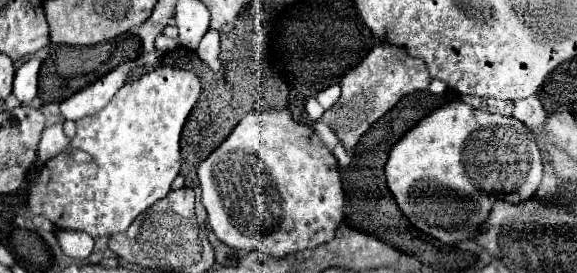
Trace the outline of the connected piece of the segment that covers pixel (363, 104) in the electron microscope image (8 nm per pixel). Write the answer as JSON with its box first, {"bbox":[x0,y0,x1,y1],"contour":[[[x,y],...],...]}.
{"bbox":[320,44,430,150],"contour":[[[378,44],[370,50],[370,54],[352,68],[340,82],[342,94],[340,100],[324,112],[320,122],[328,124],[338,140],[342,142],[344,150],[350,150],[356,146],[360,136],[378,120],[382,118],[390,108],[396,106],[400,98],[406,94],[412,94],[416,90],[426,90],[430,86],[430,74],[420,58],[410,58],[404,48],[398,46],[386,46]]]}

